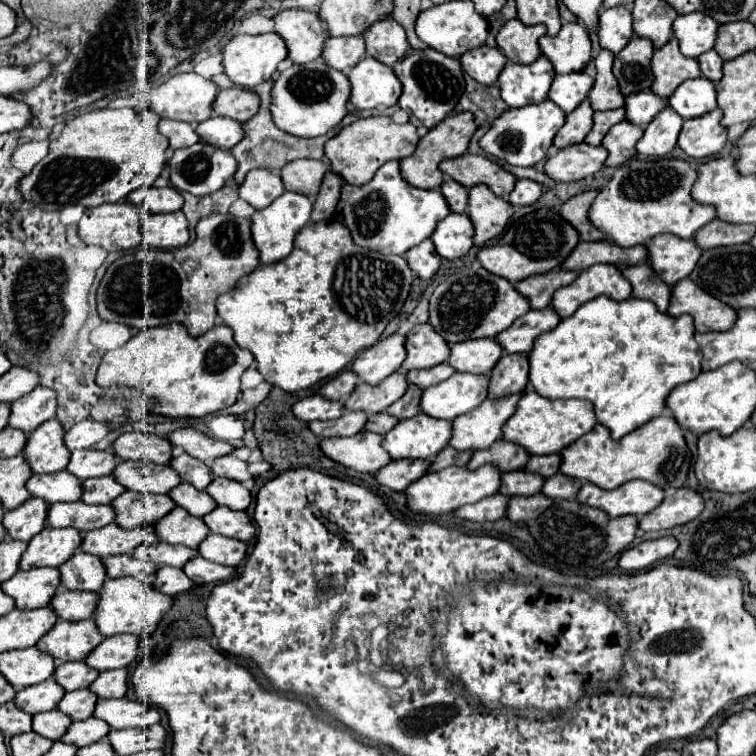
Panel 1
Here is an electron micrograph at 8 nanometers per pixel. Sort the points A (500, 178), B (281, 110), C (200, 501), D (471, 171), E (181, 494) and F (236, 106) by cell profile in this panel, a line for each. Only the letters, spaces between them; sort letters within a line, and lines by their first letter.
A D
B
C E
F

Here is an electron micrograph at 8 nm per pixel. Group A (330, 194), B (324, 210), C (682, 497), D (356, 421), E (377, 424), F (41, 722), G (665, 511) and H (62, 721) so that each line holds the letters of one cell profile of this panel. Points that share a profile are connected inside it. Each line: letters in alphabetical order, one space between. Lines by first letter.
A B
C G
D
E
F H

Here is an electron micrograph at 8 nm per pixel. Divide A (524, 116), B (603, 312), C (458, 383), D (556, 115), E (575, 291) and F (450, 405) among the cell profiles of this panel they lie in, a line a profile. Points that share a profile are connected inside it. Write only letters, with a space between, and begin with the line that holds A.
A D
B
C F
E

